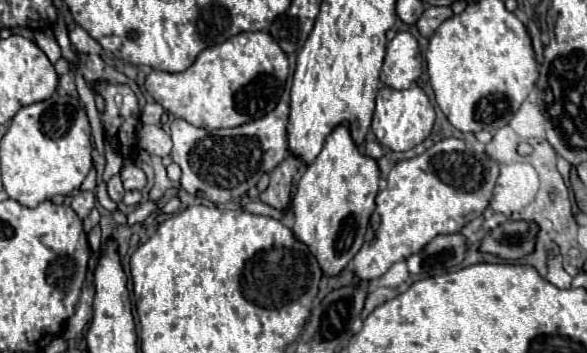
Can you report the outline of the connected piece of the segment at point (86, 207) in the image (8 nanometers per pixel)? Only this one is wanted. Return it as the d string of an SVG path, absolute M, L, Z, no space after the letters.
M78 191L72 199L72 209L80 219L84 219L94 209L94 203L96 203L96 197L92 191Z

